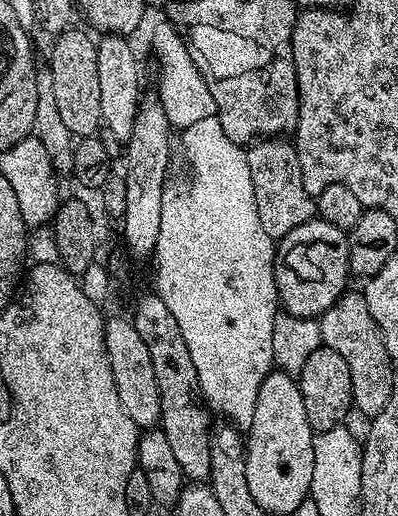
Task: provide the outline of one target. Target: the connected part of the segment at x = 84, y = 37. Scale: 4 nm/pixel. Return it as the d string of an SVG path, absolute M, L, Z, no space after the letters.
M69 28L55 37L53 52L48 57L58 113L66 128L76 138L88 136L95 131L96 134L102 124L96 45L95 39L91 39L84 31Z

